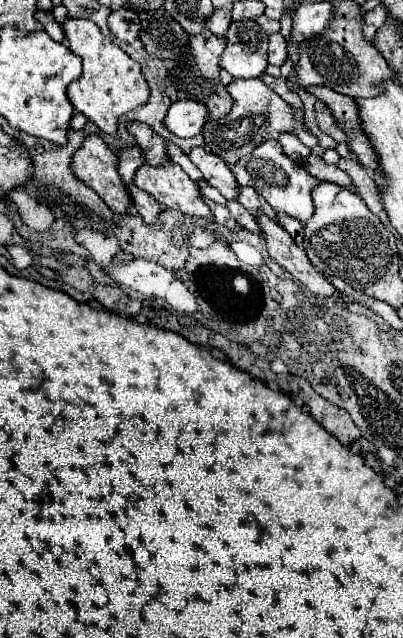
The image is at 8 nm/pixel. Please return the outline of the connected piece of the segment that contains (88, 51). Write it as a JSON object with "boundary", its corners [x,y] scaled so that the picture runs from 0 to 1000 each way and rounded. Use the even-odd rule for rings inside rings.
{"boundary":[[[164,30],[159,52],[164,61],[174,64],[174,80],[203,89],[208,96],[203,121],[169,133],[174,161],[184,165],[189,174],[213,180],[228,193],[238,193],[258,208],[293,215],[298,180],[342,171],[372,152],[372,136],[352,118],[347,99],[313,86],[293,71],[268,64],[233,33]]]}

